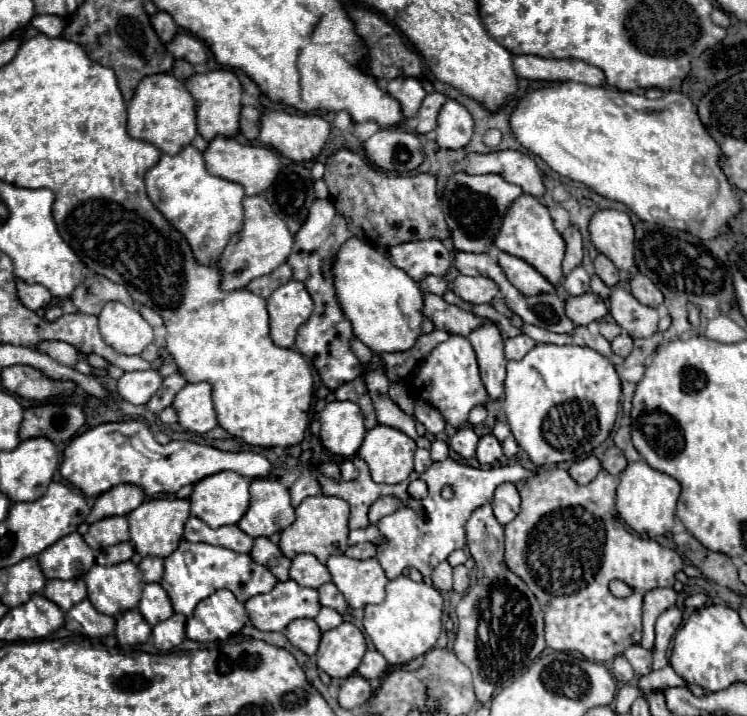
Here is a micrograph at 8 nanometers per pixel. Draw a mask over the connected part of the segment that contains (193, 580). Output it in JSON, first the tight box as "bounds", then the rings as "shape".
{"bounds":[161,540,277,618],"shape":[[[187,540],[179,542],[179,548],[165,558],[165,574],[161,580],[161,586],[169,594],[173,602],[173,610],[185,614],[187,618],[193,614],[195,606],[211,596],[213,592],[227,588],[231,590],[237,600],[247,602],[249,598],[257,594],[271,592],[273,586],[277,584],[277,578],[261,564],[251,560],[249,554],[239,554],[223,546],[211,546],[211,544],[193,544]]]}

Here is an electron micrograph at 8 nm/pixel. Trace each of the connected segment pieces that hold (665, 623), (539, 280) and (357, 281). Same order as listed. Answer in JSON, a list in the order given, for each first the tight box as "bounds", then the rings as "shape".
[{"bounds":[653,606,683,670],"shape":[[[673,606],[669,610],[665,610],[659,620],[657,620],[657,638],[655,638],[655,646],[653,646],[653,668],[655,670],[661,670],[667,666],[667,646],[669,646],[669,640],[671,636],[675,634],[675,630],[679,628],[679,624],[683,622],[683,610]]]},{"bounds":[497,252,553,296],"shape":[[[507,252],[497,254],[497,264],[505,272],[507,280],[525,296],[535,296],[543,292],[553,292],[553,284],[547,282],[531,264],[521,258],[515,258]]]},{"bounds":[333,236,423,354],"shape":[[[351,236],[335,254],[333,282],[335,282],[335,294],[337,294],[339,306],[343,310],[343,316],[353,326],[353,336],[359,338],[375,354],[409,350],[415,344],[415,340],[421,336],[423,316],[421,316],[421,288],[419,288],[419,284],[413,278],[409,278],[401,268],[393,266],[391,260],[387,260],[387,256],[379,254],[371,244]]]}]

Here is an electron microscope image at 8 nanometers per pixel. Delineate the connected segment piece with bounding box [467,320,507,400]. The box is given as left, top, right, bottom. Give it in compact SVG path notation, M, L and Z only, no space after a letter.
M483 322L479 328L475 328L467 340L471 342L483 384L491 396L491 400L499 400L503 394L503 380L505 380L505 356L503 356L503 338L493 322Z

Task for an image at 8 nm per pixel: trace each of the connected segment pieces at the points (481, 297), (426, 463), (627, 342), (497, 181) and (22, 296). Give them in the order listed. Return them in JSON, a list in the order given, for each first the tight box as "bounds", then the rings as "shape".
[{"bounds":[453,274,499,304],"shape":[[[459,274],[455,278],[455,282],[453,282],[453,292],[457,296],[461,296],[465,302],[487,304],[487,302],[491,302],[497,296],[499,288],[497,288],[497,284],[491,278],[485,278],[485,276],[471,278],[471,276]]]},{"bounds":[415,448,431,474],"shape":[[[419,448],[417,452],[415,452],[415,472],[417,474],[421,474],[421,472],[425,472],[429,466],[431,466],[431,456],[429,456],[429,450],[425,450],[425,448]]]},{"bounds":[611,332,633,358],"shape":[[[621,332],[621,334],[611,342],[611,348],[613,348],[615,354],[619,354],[619,356],[625,358],[625,356],[629,356],[631,350],[633,350],[633,338],[631,338],[629,334]]]},{"bounds":[441,172,523,254],"shape":[[[455,172],[447,180],[445,190],[443,190],[443,198],[441,198],[441,210],[443,210],[445,222],[451,230],[451,240],[453,240],[455,250],[471,252],[471,254],[489,252],[509,206],[521,194],[523,194],[521,188],[501,180],[501,176],[493,176],[493,174],[469,176],[463,172]]]},{"bounds":[17,280,51,310],"shape":[[[17,280],[17,294],[21,304],[25,304],[29,310],[45,308],[51,302],[51,292],[41,284],[27,284],[23,280]]]}]

